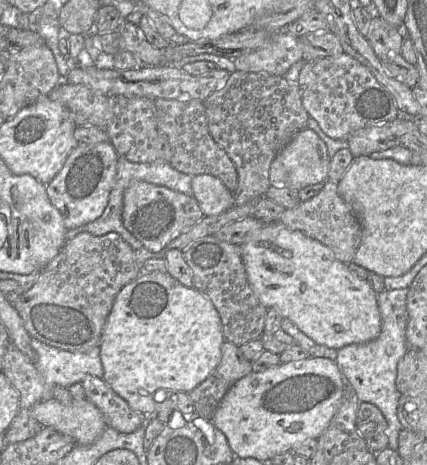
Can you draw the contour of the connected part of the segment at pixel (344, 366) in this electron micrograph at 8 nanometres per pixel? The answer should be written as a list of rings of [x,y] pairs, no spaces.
[[[408,288],[383,290],[377,294],[377,304],[381,315],[381,331],[377,338],[360,344],[350,344],[337,350],[336,364],[346,381],[353,387],[358,400],[375,405],[383,414],[386,422],[388,447],[398,449],[398,436],[403,429],[397,416],[400,393],[396,388],[397,365],[408,349],[406,308]]]

